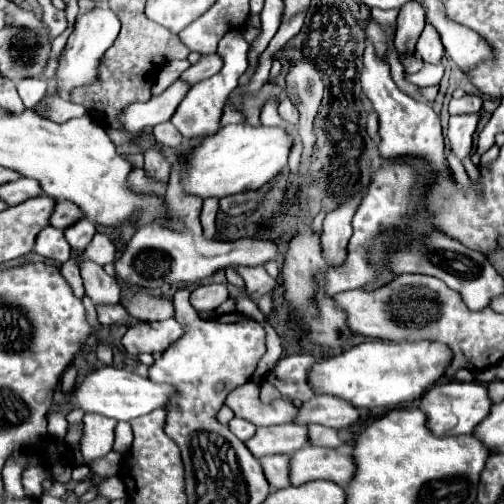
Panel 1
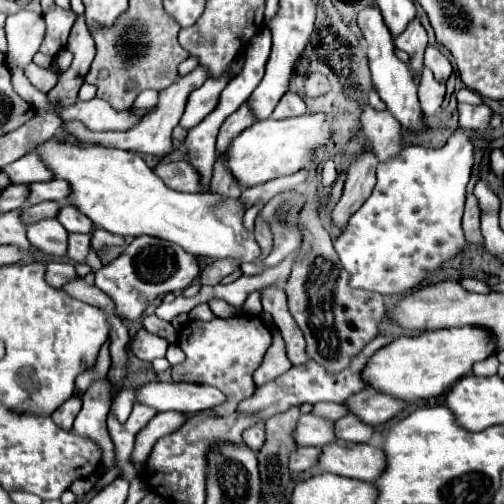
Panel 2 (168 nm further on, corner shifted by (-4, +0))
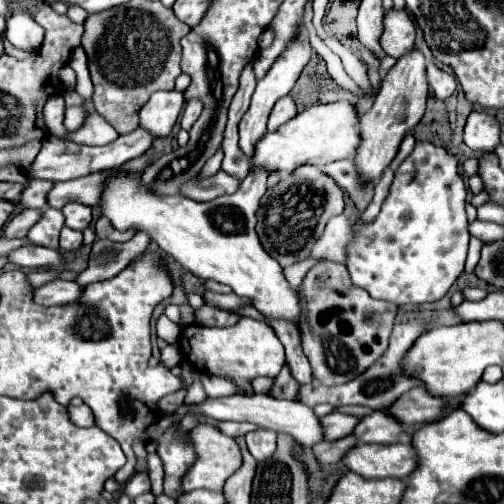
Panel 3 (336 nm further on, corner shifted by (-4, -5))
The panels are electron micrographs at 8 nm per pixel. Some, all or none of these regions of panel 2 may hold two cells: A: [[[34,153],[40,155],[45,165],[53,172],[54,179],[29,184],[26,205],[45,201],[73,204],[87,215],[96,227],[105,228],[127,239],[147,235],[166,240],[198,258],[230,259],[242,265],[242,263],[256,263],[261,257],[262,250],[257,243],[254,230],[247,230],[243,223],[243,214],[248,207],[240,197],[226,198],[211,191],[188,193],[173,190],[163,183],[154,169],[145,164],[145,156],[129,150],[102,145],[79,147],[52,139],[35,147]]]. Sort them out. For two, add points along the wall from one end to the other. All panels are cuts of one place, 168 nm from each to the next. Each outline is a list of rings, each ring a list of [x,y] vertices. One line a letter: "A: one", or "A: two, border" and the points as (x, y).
A: two, border (54, 179), (63, 179), (70, 186), (70, 193), (65, 201)

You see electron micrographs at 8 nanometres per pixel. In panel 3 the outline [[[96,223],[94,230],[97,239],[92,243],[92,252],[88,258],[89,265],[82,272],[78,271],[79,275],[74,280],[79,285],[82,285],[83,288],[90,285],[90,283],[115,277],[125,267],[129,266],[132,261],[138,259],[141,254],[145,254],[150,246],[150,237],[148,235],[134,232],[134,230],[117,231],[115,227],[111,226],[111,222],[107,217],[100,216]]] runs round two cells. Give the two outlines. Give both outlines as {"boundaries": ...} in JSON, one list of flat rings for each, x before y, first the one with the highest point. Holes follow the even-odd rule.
{"boundaries":[[[100,216,95,225,95,234,97,239,108,240,114,242,129,241,135,236,134,230,125,232,117,231,115,227,111,226,111,222,107,217]],[[135,232,135,236,129,241,114,242,108,240,96,239,92,243,92,252,89,255,89,265,85,270,78,271,78,276,74,280,83,288,95,283,96,281,103,281,104,279,111,279,119,274,125,267,129,266,132,261,138,259,141,254,145,254,150,246,150,237,141,232]]]}

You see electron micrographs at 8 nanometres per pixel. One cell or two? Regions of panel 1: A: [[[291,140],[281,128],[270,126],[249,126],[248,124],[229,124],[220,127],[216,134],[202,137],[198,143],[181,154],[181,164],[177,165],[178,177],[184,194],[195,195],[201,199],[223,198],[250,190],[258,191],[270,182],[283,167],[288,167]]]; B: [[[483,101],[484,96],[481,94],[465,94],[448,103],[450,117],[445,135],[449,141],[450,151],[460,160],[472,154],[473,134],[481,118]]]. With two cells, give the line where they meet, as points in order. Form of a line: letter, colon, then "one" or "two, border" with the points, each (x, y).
A: one
B: two, border (481, 111), (465, 113), (450, 115)

